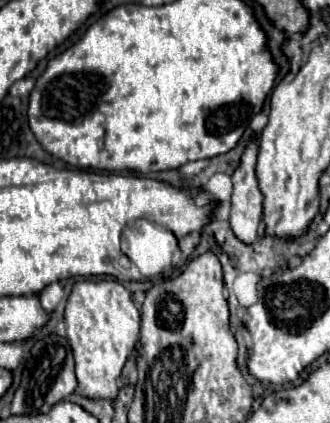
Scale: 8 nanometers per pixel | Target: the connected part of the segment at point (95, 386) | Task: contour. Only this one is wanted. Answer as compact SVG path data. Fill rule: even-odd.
M76 281L66 301L64 311L66 337L74 351L76 361L76 377L78 377L78 393L92 399L114 399L118 395L118 377L120 371L132 353L138 337L140 337L140 311L132 303L130 291L118 281Z

